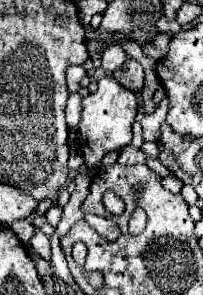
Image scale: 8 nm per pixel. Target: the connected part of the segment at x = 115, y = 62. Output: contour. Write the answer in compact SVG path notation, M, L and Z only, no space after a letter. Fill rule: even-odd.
M112 43L112 45L110 45L108 49L104 49L104 53L102 53L102 67L104 67L104 71L108 71L108 73L116 71L124 61L126 61L126 53L122 51L122 47L120 47L118 43Z

